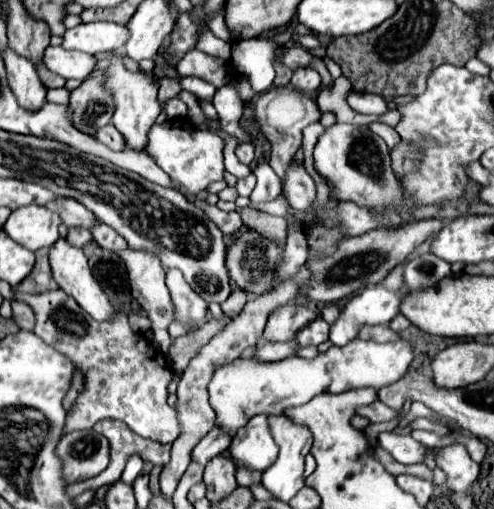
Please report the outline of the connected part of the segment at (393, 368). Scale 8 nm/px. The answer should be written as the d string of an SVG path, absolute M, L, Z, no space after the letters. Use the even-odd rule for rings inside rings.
M352 340L346 346L330 346L326 352L318 352L316 358L306 360L290 356L272 364L260 360L236 358L228 364L216 366L212 380L208 382L210 406L216 412L216 426L228 434L236 434L258 412L282 412L284 408L302 406L318 394L338 394L350 388L384 388L398 382L412 362L412 346L408 340L396 340L378 344L372 340Z

